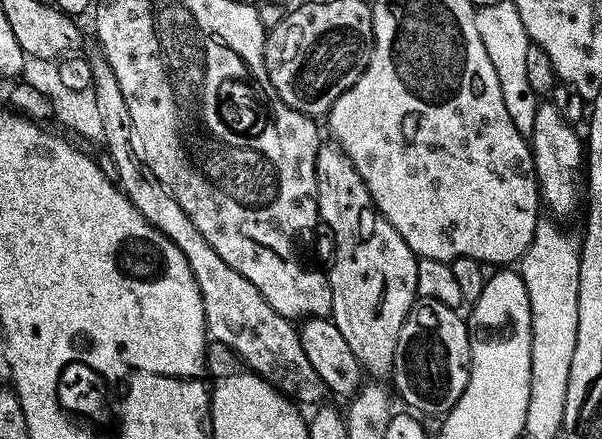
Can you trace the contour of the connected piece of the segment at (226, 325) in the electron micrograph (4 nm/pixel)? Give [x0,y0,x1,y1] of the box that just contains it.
[87,54,327,405]

